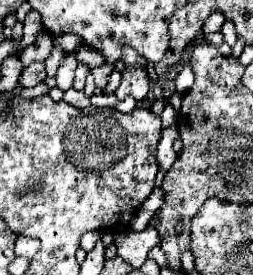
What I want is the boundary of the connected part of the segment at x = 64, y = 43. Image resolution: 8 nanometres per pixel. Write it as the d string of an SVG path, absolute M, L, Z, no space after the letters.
M64 34L54 38L54 46L59 46L66 53L74 51L81 43L81 38L75 34Z

